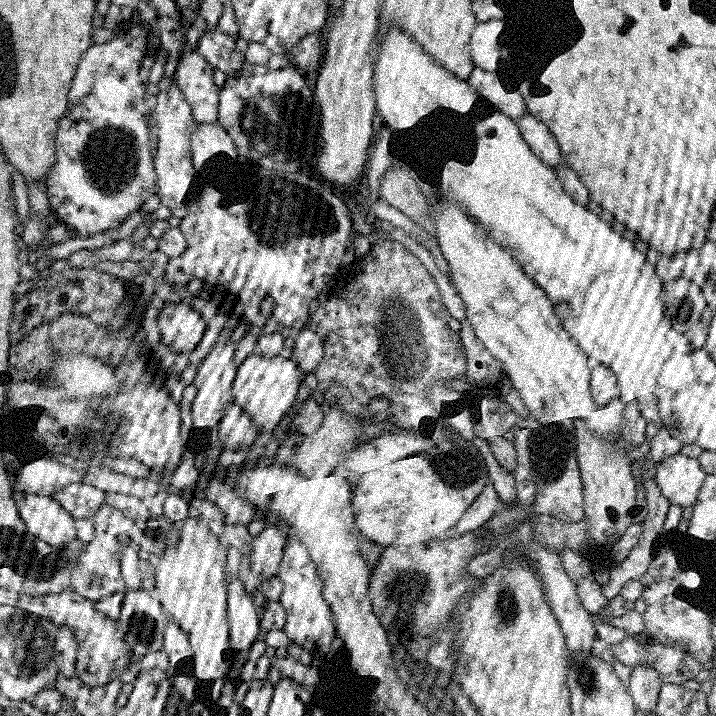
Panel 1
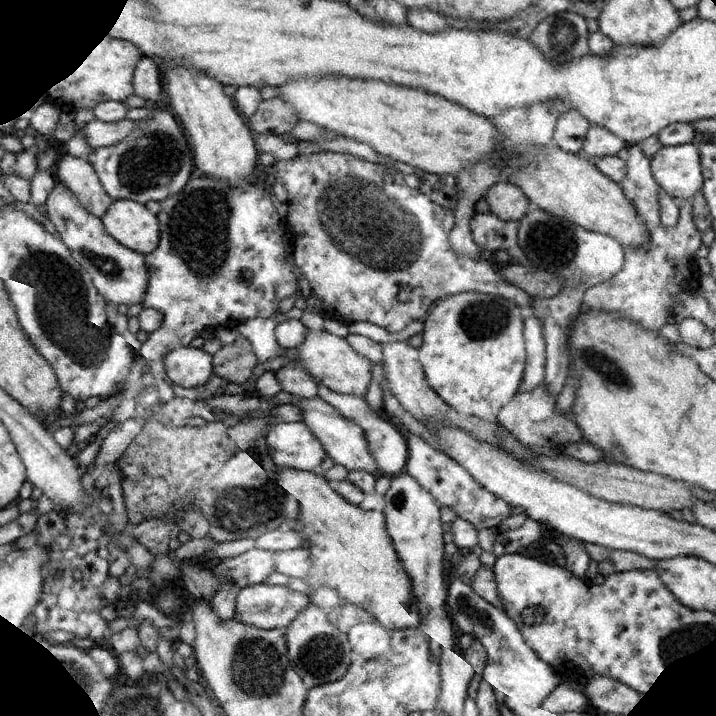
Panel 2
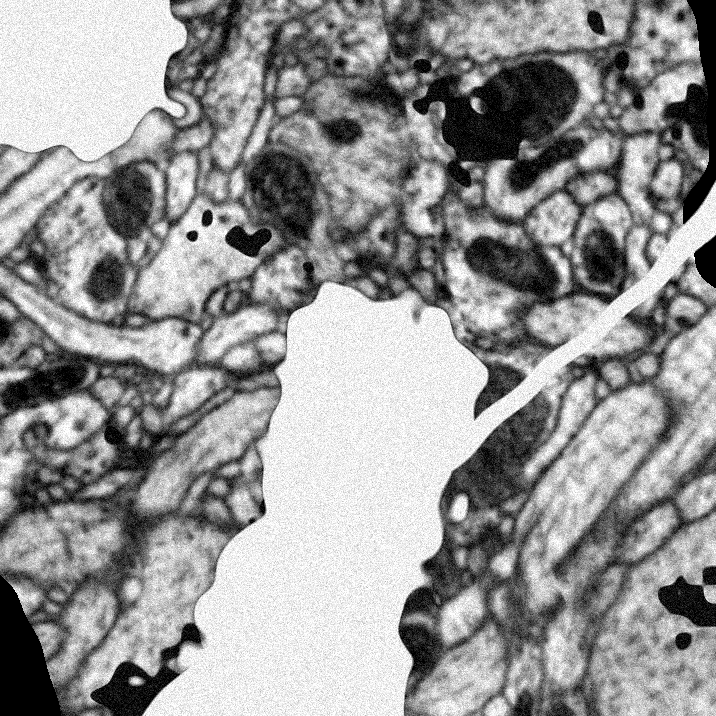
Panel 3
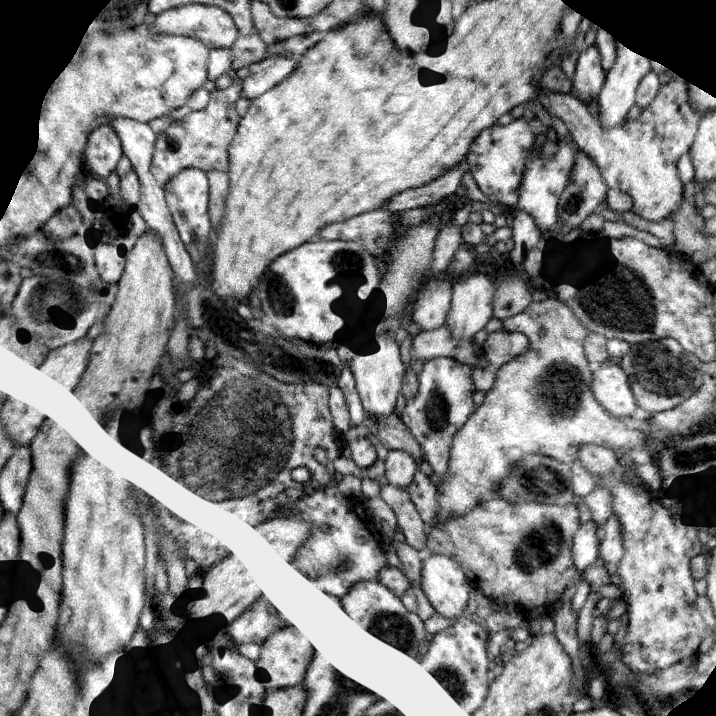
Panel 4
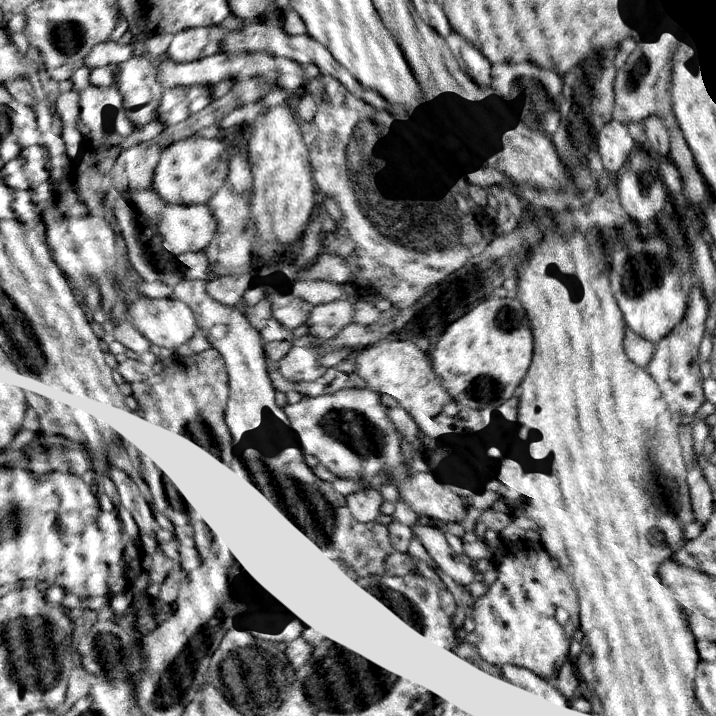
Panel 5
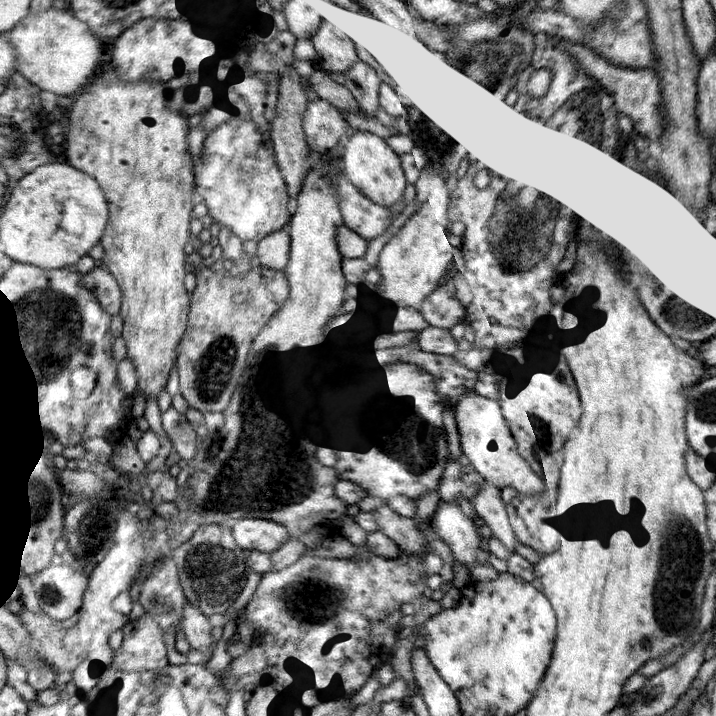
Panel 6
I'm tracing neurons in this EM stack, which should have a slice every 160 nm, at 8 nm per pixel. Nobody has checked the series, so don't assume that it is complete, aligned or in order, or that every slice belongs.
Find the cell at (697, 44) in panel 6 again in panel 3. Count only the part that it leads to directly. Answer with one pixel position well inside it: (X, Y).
(703, 494)

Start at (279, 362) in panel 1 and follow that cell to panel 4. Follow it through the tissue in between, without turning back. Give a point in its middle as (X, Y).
(378, 372)

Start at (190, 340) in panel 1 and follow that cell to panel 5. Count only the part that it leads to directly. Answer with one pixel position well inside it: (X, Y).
(167, 324)

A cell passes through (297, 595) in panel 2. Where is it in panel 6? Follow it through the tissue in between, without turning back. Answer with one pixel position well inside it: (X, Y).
(258, 535)

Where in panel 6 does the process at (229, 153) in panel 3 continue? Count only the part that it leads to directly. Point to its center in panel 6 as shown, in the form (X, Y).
(41, 327)

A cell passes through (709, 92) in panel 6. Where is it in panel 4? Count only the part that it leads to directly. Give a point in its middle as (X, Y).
(13, 480)

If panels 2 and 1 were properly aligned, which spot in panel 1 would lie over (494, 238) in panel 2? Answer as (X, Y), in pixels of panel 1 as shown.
(489, 422)

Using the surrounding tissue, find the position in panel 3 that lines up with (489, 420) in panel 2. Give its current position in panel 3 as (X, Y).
(233, 458)

